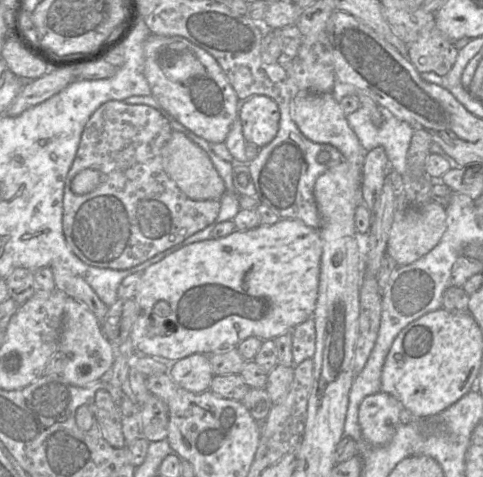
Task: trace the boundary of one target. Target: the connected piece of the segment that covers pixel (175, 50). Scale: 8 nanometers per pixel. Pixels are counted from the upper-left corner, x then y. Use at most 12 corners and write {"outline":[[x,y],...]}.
{"outline":[[150,34],[151,96],[210,144],[239,99],[216,59],[182,36]]}

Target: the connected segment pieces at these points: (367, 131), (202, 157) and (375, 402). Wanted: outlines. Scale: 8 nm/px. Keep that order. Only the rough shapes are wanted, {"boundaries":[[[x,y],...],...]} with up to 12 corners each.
{"boundaries":[[[362,106],[346,119],[366,151],[383,147],[402,175],[414,129],[381,109],[373,125]],[[172,130],[163,148],[169,177],[192,200],[226,191],[206,152]],[[383,391],[358,408],[364,440],[389,443],[401,424],[402,407]]]}

